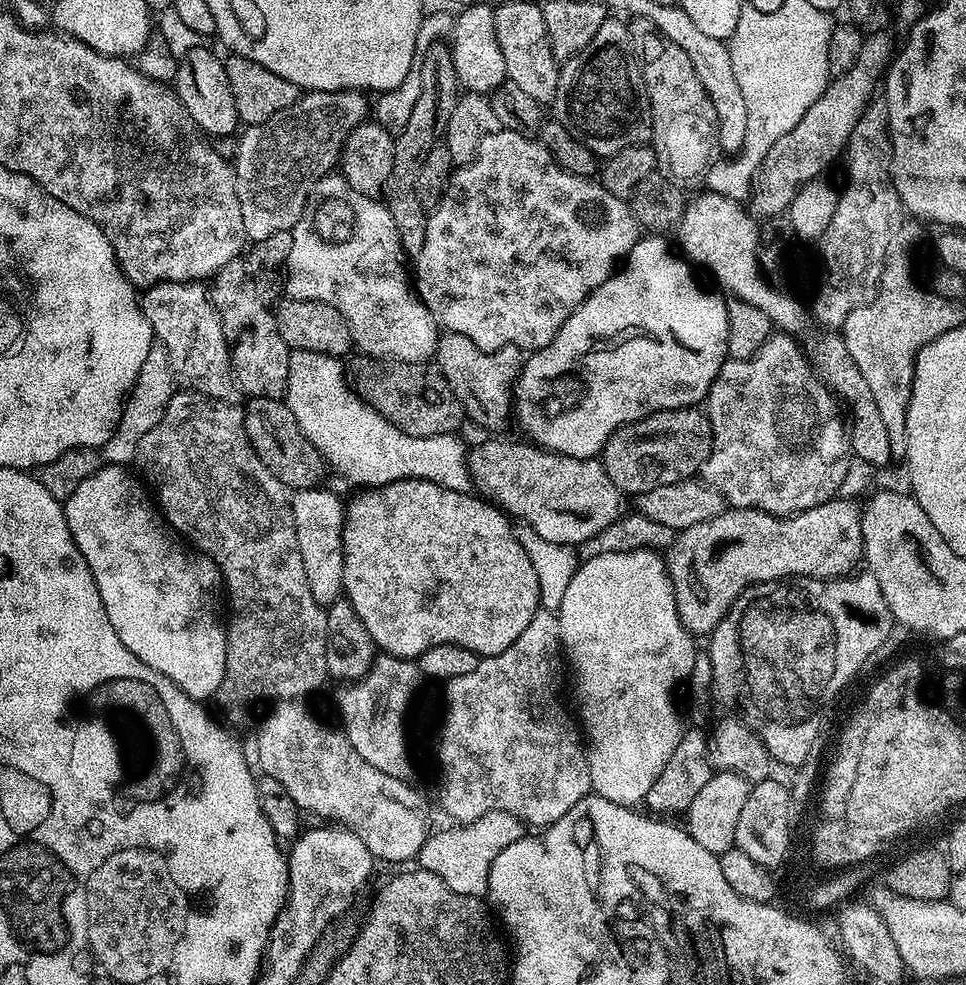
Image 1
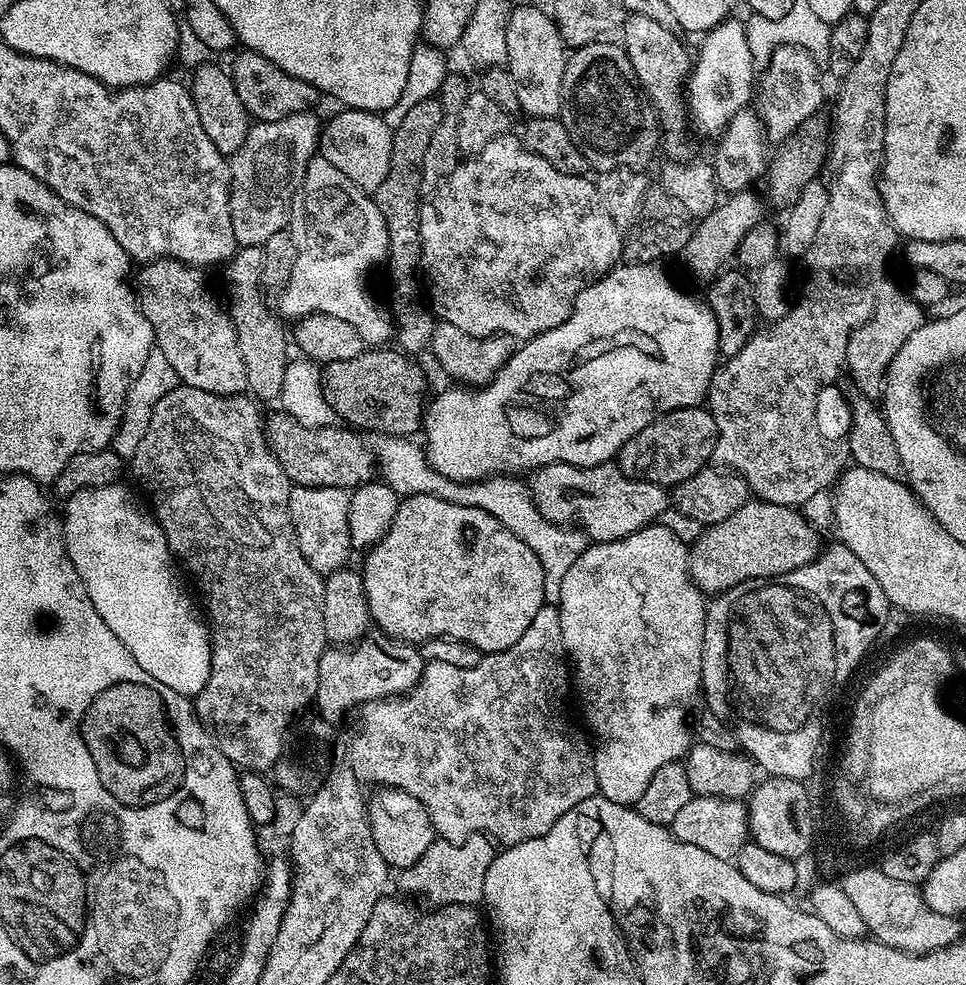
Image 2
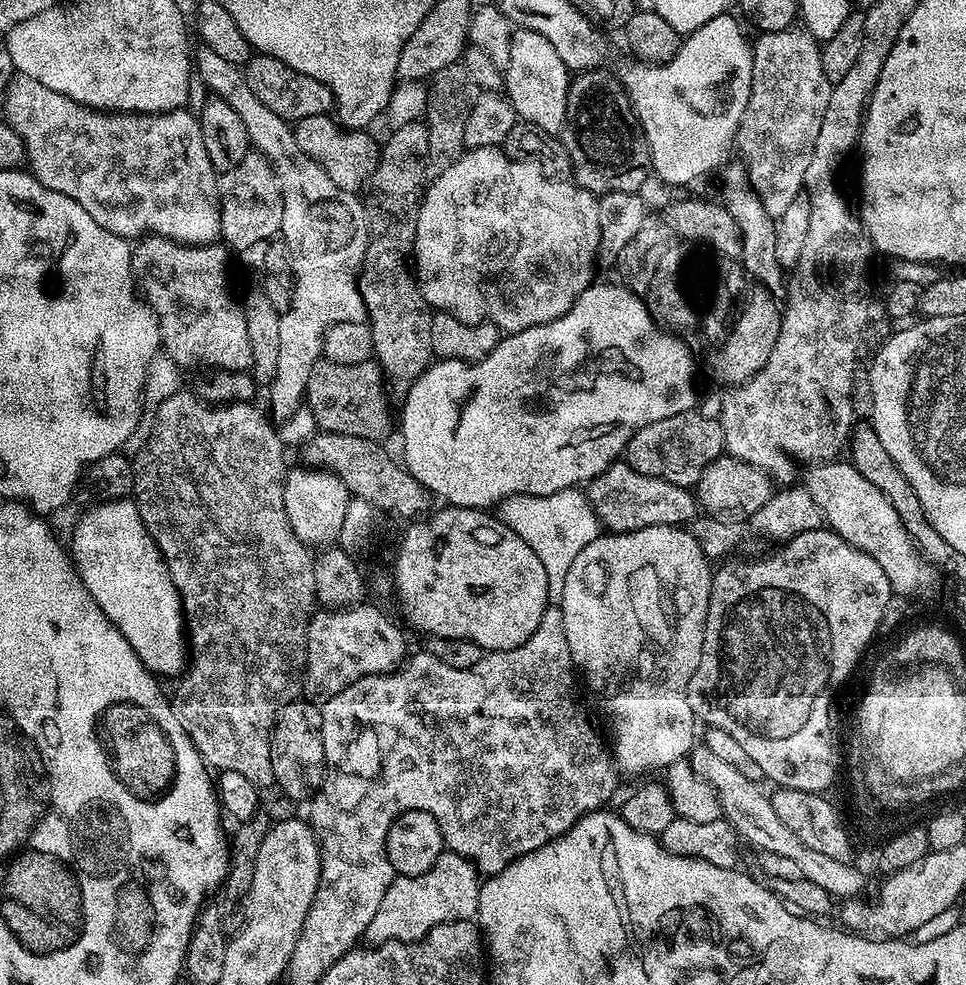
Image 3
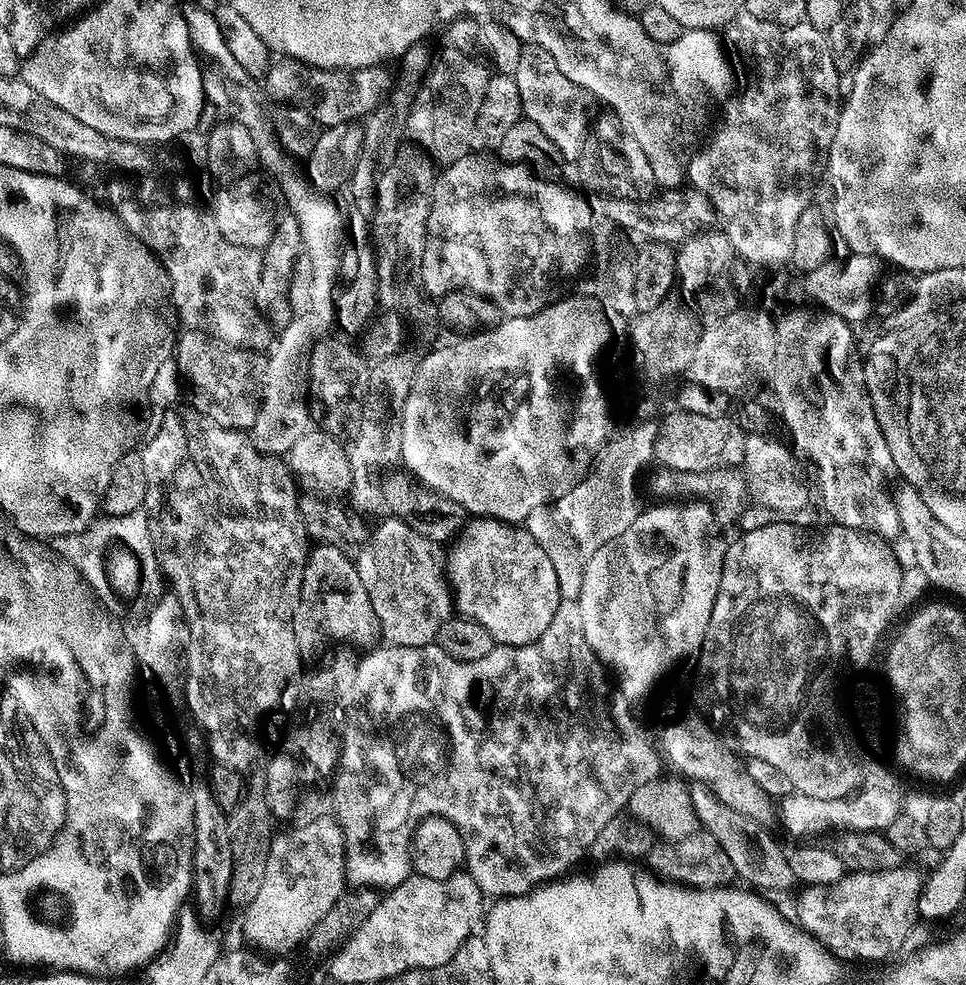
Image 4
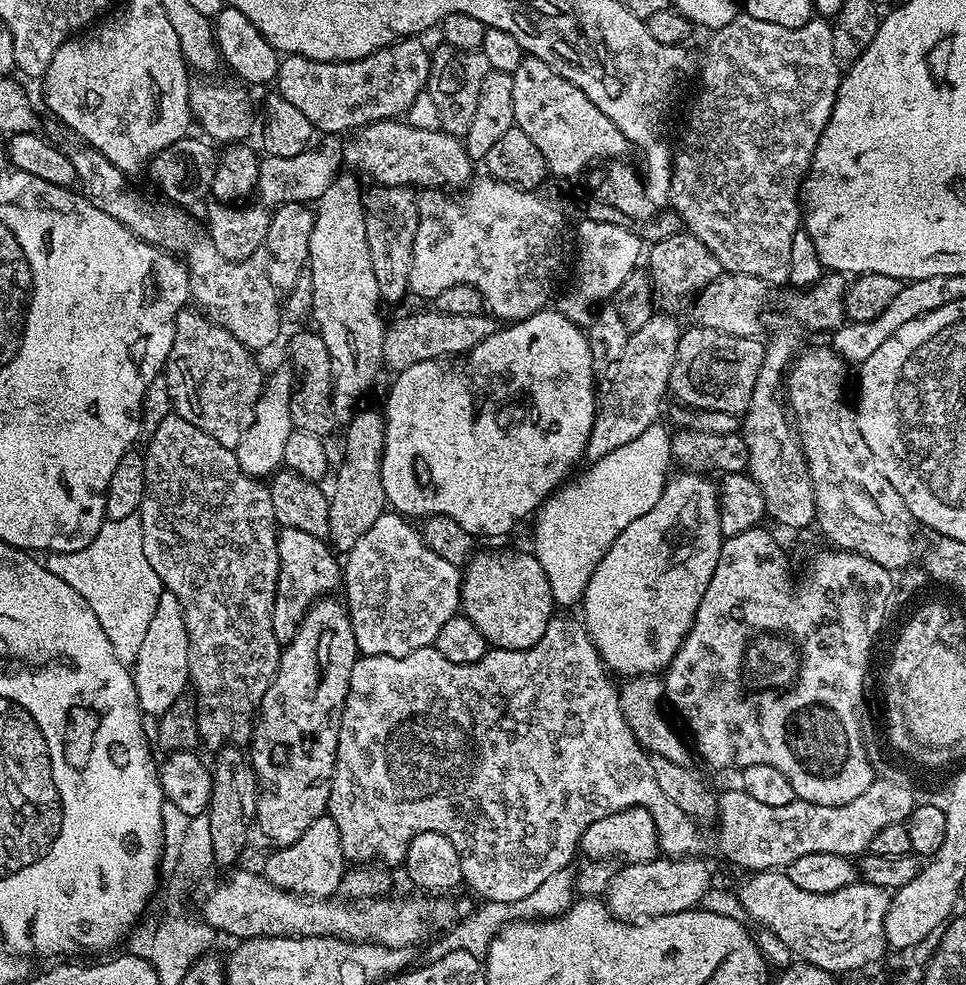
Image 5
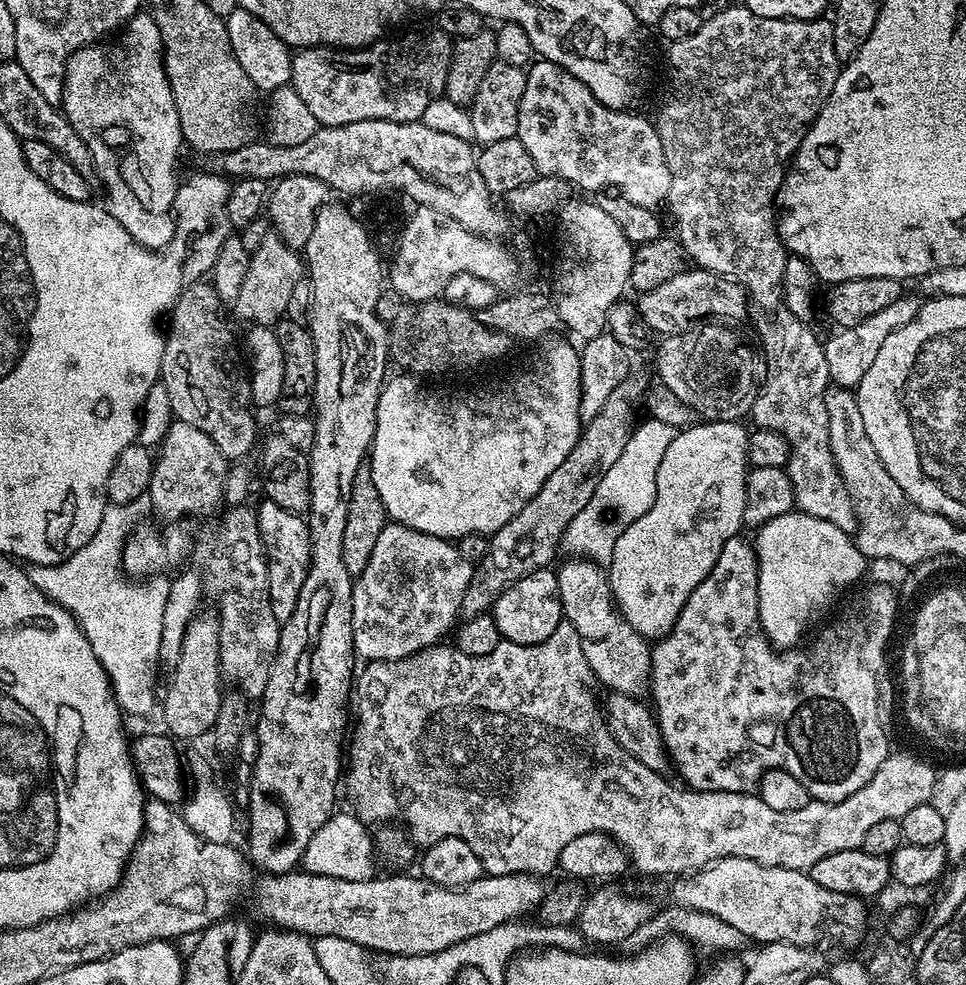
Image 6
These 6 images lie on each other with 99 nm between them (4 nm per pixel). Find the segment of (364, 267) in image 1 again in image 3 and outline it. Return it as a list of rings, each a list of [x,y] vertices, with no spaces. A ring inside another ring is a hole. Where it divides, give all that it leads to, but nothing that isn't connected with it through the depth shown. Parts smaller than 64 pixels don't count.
[[[200,46],[194,52],[194,68],[204,79],[213,97],[230,102],[242,122],[246,122],[248,139],[255,151],[270,154],[272,167],[280,177],[284,194],[282,206],[283,240],[292,247],[296,258],[296,285],[287,308],[280,312],[278,326],[278,370],[267,385],[268,400],[272,403],[273,421],[284,422],[302,402],[302,368],[300,360],[312,362],[321,355],[324,331],[338,322],[365,322],[364,303],[355,279],[348,277],[348,256],[363,258],[367,254],[368,212],[363,199],[355,191],[341,188],[320,164],[296,148],[290,134],[289,121],[278,118],[274,110],[262,106],[254,98],[254,90],[246,82],[237,65],[226,62],[214,50]]]

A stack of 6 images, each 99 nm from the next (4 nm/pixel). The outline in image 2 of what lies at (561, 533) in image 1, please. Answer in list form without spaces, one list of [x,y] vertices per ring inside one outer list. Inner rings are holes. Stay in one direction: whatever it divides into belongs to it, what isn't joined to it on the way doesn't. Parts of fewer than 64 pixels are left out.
[[[616,462],[596,464],[593,468],[579,468],[573,464],[547,464],[535,469],[527,477],[526,485],[533,502],[547,520],[555,524],[575,526],[592,542],[610,542],[626,538],[648,524],[657,523],[660,515],[670,508],[669,493],[661,485],[627,476]]]

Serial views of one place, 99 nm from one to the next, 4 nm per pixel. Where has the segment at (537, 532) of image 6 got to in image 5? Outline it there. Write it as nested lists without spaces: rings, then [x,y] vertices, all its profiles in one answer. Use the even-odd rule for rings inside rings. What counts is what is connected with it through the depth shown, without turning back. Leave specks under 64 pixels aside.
[[[654,314],[650,318],[650,322],[646,322],[646,326],[642,326],[642,330],[632,332],[625,348],[618,353],[617,360],[620,361],[609,370],[604,384],[602,380],[602,391],[598,396],[596,421],[590,432],[586,449],[586,456],[587,459],[590,458],[589,461],[600,460],[606,454],[618,450],[618,446],[626,446],[626,442],[634,442],[634,438],[638,438],[638,434],[650,430],[650,426],[661,419],[660,411],[663,410],[664,412],[666,408],[666,405],[664,406],[664,395],[667,397],[670,392],[668,383],[670,382],[670,374],[674,370],[676,351],[682,331],[682,325],[674,317],[676,316],[672,314]]]

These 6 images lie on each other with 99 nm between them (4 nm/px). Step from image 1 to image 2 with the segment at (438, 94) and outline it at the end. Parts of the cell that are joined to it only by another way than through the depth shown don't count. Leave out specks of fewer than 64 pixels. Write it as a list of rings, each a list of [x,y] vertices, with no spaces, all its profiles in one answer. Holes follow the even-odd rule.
[[[436,98],[418,102],[418,106],[410,106],[410,110],[406,110],[406,118],[402,118],[400,125],[392,129],[393,154],[390,158],[390,172],[374,193],[378,210],[386,222],[388,235],[386,269],[388,268],[388,284],[392,287],[390,311],[394,325],[394,340],[399,351],[405,354],[416,354],[412,352],[420,352],[423,348],[425,351],[432,343],[432,331],[437,326],[433,313],[429,311],[422,299],[421,285],[420,288],[416,285],[412,275],[415,272],[417,275],[422,264],[420,258],[422,254],[422,234],[420,233],[422,158],[426,158],[430,138],[434,138],[434,130],[438,130],[443,117],[444,109],[440,107],[440,101]]]

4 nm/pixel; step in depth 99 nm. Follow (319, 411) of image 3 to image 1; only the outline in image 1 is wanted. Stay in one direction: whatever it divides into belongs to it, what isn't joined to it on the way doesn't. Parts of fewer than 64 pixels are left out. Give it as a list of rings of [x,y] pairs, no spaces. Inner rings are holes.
[[[363,354],[357,355],[357,357],[352,368],[350,364],[350,383],[356,395],[364,403],[369,404],[375,412],[382,414],[382,418],[386,418],[386,422],[398,426],[398,430],[415,436],[433,436],[447,432],[455,433],[456,427],[462,422],[465,423],[464,407],[458,402],[454,390],[450,390],[446,378],[440,373],[440,369],[431,363],[411,364],[401,360],[386,360]]]

